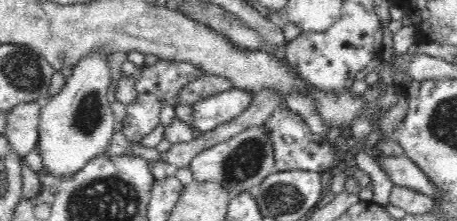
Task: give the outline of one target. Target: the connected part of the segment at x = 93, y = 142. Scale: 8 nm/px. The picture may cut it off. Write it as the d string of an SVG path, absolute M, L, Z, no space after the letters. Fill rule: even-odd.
M109 53L86 54L72 67L72 76L66 78L59 94L42 103L37 149L42 156L43 168L55 177L76 173L88 160L106 152L113 136L115 118L107 97L111 86Z

